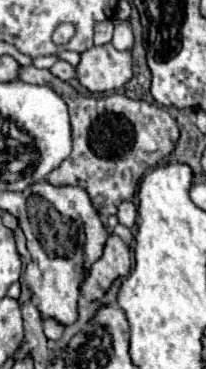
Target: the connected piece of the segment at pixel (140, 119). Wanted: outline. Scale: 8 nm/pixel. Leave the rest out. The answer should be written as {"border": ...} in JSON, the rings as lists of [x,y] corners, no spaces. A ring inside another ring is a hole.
{"border":[[[34,66],[20,68],[20,80],[28,84],[50,86],[56,94],[64,98],[72,120],[72,154],[48,174],[52,186],[80,186],[84,188],[94,208],[102,216],[112,216],[118,204],[124,200],[134,200],[138,182],[148,168],[154,168],[162,158],[166,158],[178,138],[180,128],[166,108],[148,104],[144,100],[132,100],[124,94],[110,96],[82,96],[68,82],[58,80],[50,70],[38,70]]]}

